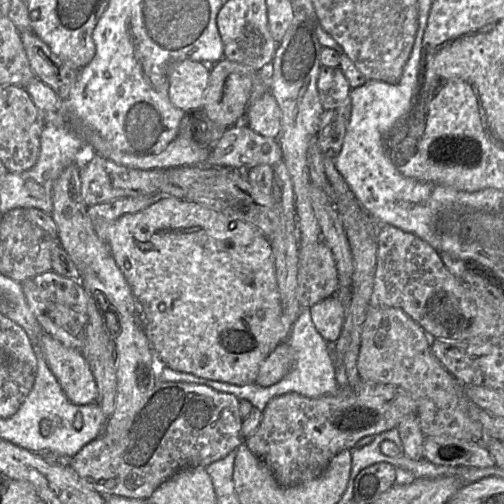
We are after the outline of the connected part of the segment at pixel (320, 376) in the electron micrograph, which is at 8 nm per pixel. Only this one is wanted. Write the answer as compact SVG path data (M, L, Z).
M308 308L301 310L291 328L287 342L293 350L291 370L278 383L274 384L275 387L268 390L255 389L257 396L260 396L261 399L271 400L287 393L296 393L306 398L318 398L336 393L338 384L329 344L317 332Z

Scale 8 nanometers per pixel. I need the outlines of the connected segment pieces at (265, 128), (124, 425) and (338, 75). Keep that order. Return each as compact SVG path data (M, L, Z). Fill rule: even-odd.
M266 92L253 104L248 105L243 116L247 125L261 136L278 139L281 132L282 114L271 92Z
M158 381L136 412L123 414L120 408L114 408L104 431L75 456L70 456L68 464L103 496L148 500L162 483L179 470L205 468L236 450L245 439L241 432L242 420L239 399L232 394L218 392L205 385Z
M322 66L317 86L324 110L339 107L350 96L351 87L339 67Z

